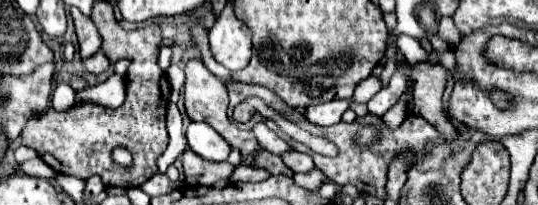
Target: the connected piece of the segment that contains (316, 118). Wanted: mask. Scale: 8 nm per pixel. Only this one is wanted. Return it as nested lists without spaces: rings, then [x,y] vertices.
[[[331,100],[317,106],[305,108],[305,118],[317,126],[333,126],[341,120],[341,114],[349,108],[349,100]]]

